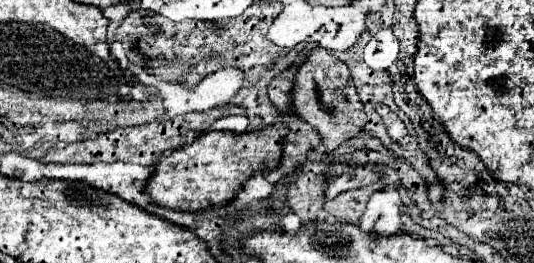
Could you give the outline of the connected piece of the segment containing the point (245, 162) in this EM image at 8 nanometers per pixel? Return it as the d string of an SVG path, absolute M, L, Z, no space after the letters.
M268 126L262 130L234 134L234 132L208 132L196 138L192 144L174 150L170 156L162 158L156 166L156 174L146 186L146 194L158 206L176 212L200 212L214 206L226 206L244 188L244 182L252 178L258 170L262 174L280 166L284 136L288 126Z

